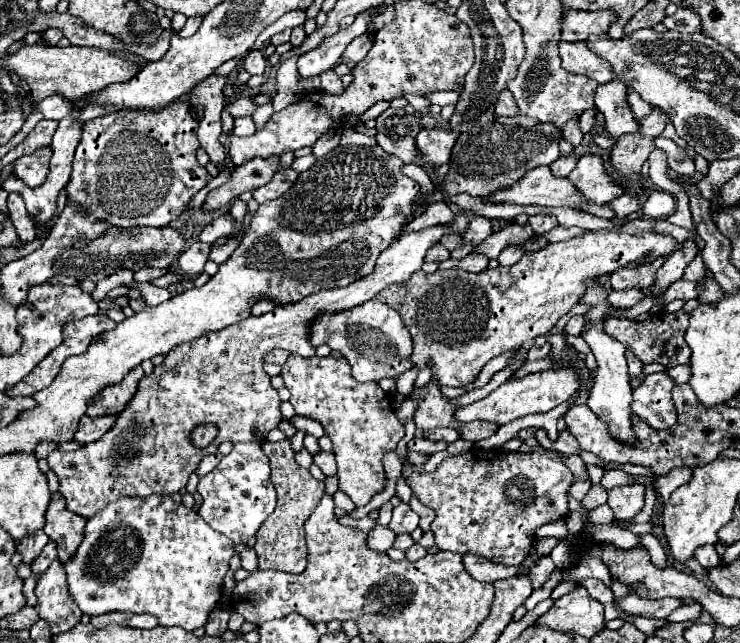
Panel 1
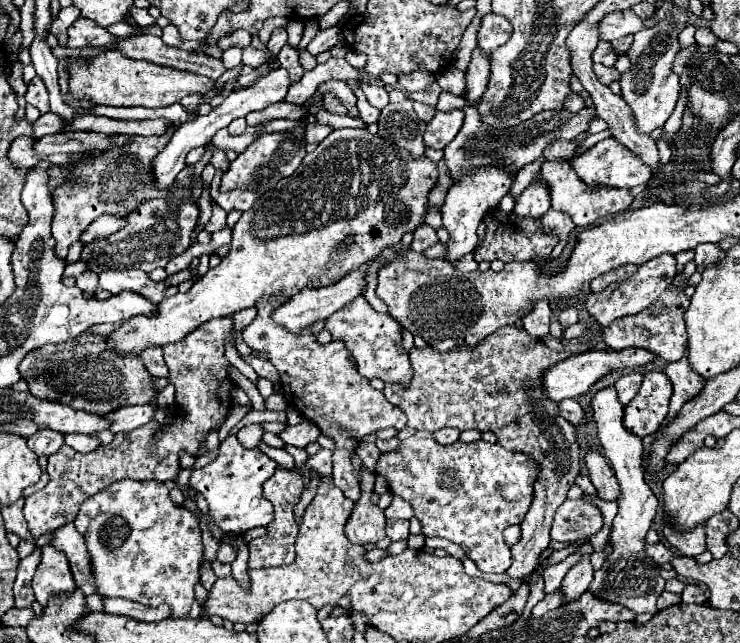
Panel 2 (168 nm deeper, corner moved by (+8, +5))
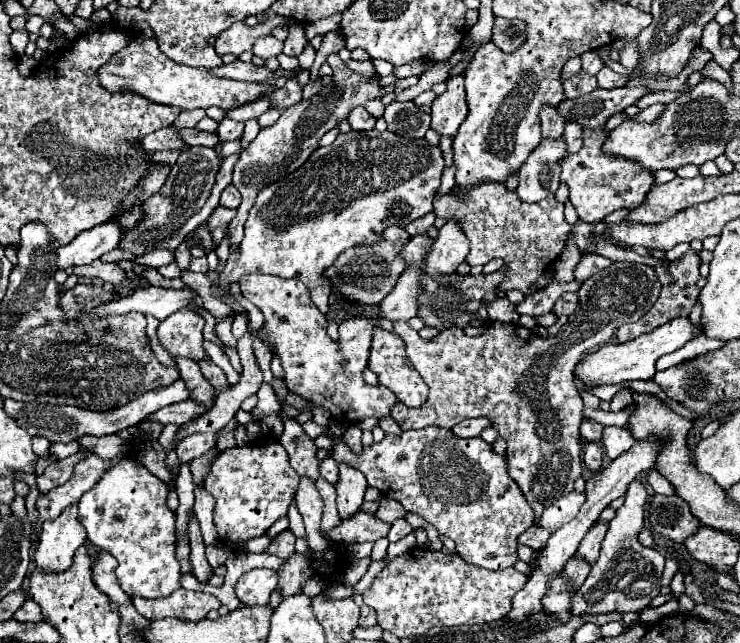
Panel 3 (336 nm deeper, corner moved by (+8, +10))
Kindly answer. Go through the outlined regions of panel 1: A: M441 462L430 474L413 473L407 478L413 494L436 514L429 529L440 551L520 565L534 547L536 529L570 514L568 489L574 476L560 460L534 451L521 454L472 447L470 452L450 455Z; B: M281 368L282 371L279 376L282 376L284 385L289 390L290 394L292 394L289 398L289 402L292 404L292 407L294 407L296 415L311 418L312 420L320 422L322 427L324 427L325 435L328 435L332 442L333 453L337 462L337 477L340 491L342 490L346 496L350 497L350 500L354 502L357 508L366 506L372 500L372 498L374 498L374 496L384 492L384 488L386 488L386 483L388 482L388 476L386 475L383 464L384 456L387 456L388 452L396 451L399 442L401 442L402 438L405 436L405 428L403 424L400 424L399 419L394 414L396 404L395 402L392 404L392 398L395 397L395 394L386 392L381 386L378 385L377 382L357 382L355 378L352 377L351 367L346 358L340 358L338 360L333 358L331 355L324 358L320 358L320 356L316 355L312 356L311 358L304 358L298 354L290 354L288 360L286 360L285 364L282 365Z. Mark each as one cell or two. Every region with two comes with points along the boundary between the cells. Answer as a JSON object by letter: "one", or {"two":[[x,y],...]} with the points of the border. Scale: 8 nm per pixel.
{"A":"one","B":"one"}

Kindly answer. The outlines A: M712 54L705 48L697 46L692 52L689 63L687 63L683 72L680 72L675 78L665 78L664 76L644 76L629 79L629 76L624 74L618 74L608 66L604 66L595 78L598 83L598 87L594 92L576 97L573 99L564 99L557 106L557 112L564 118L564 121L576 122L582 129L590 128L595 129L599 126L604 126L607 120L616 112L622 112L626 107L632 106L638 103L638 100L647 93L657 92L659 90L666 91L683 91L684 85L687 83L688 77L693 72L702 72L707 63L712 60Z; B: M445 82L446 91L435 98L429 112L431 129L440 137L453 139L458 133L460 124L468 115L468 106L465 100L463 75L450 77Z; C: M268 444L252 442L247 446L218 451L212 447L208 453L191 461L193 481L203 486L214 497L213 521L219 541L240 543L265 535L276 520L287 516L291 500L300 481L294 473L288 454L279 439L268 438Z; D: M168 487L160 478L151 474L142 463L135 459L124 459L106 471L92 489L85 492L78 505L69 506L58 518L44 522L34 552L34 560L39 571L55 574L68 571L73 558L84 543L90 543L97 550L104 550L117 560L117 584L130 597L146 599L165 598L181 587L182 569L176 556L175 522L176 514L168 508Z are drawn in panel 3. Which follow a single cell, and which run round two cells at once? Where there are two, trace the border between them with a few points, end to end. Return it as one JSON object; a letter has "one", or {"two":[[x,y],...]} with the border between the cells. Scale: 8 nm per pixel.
{"A":{"two":[[628,78],[623,85],[617,87],[598,87]]},"B":"one","C":{"two":[[219,452],[211,462],[203,480],[203,485]]},"D":{"two":[[77,505],[76,519],[86,532],[87,542]]}}

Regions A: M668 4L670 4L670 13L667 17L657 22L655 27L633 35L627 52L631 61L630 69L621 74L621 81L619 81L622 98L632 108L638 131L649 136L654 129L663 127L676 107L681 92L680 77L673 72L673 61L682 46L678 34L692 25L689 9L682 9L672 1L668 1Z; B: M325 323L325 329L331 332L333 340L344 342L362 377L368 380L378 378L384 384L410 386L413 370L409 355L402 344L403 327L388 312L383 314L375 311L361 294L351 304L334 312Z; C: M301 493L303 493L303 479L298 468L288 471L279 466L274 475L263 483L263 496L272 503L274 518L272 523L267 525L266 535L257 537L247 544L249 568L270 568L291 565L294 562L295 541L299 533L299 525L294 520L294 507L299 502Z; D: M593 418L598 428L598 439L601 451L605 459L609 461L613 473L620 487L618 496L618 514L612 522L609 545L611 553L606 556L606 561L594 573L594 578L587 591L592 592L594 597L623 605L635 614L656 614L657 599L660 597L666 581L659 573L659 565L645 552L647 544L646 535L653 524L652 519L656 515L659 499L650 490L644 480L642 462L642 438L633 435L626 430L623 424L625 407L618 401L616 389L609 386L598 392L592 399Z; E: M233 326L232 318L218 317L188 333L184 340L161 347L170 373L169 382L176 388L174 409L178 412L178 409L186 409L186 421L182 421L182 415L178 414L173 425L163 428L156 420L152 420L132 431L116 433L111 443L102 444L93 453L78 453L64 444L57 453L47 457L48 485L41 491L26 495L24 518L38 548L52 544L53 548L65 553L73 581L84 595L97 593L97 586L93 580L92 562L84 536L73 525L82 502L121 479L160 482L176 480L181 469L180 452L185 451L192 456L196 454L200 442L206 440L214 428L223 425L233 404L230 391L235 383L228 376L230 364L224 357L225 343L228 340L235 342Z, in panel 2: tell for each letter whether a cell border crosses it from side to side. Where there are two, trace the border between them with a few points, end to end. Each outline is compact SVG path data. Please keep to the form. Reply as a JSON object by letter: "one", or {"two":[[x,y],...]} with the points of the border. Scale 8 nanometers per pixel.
{"A":"one","B":"one","C":"one","D":"one","E":{"two":[[72,523],[67,522],[58,528],[42,534],[35,540]]}}

